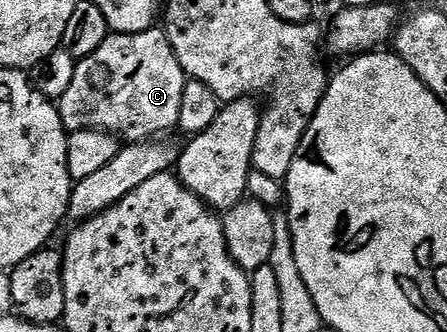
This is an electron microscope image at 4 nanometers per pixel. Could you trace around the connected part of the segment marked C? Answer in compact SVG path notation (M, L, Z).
M162 27L137 34L108 35L97 50L76 63L73 83L57 101L63 127L68 133L100 128L127 142L162 137L179 122L181 93L189 79L183 72L185 65L177 58Z

